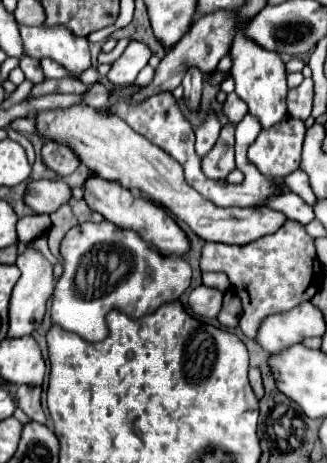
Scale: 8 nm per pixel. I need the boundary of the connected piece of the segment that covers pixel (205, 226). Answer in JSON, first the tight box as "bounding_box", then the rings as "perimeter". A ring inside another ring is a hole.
{"bounding_box":[35,102,285,244],"perimeter":[[[85,102],[73,104],[69,108],[53,108],[37,112],[35,130],[39,138],[53,140],[57,144],[69,146],[81,164],[85,164],[93,174],[103,180],[117,182],[123,188],[139,188],[153,202],[165,206],[171,214],[183,220],[199,238],[207,242],[223,242],[223,244],[249,244],[265,234],[273,234],[279,230],[281,222],[285,222],[285,214],[271,210],[267,206],[253,208],[221,208],[213,202],[201,198],[197,190],[193,190],[185,178],[183,168],[161,148],[151,144],[141,134],[133,132],[129,124],[125,124],[115,114],[107,114],[99,108],[93,108]]]}

